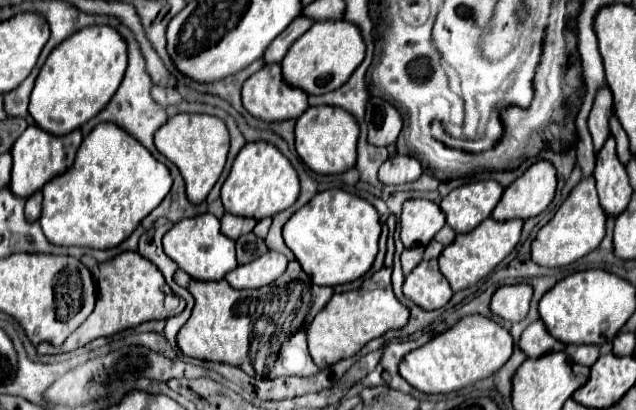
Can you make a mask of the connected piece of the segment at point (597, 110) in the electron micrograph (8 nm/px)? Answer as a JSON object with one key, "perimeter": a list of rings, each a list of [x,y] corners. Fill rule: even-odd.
{"perimeter":[[[604,87],[600,91],[600,95],[596,95],[596,103],[590,111],[588,117],[588,127],[590,127],[590,135],[594,139],[594,151],[598,153],[606,139],[610,137],[610,117],[612,117],[612,91],[608,87]]]}

